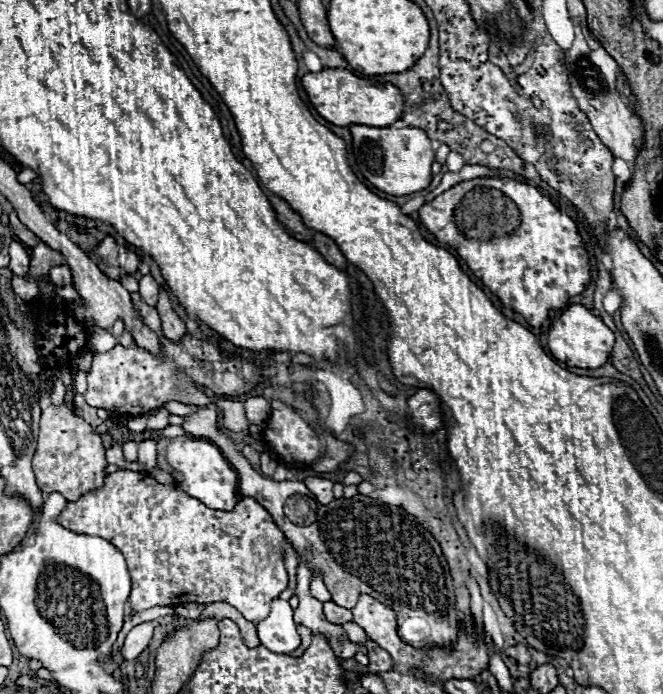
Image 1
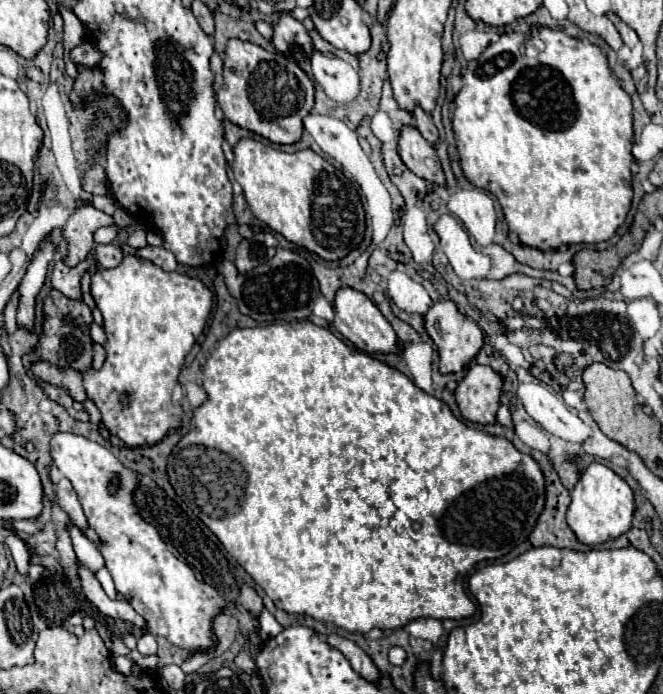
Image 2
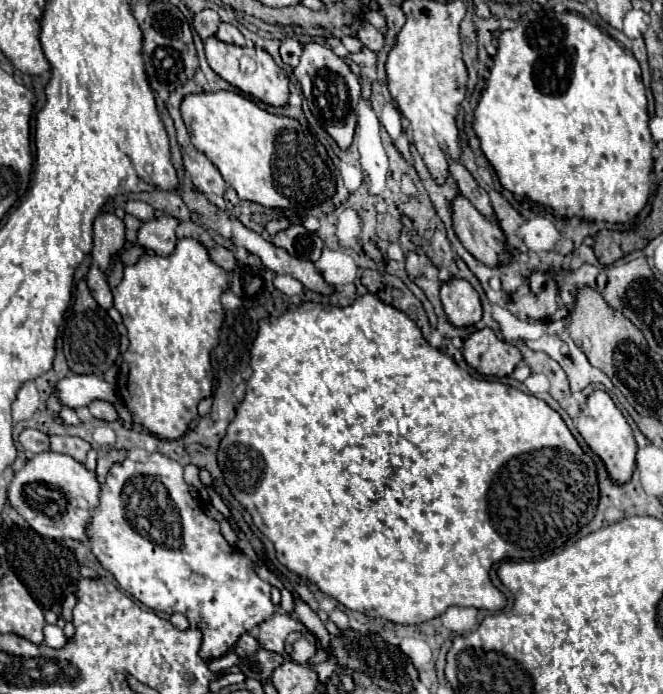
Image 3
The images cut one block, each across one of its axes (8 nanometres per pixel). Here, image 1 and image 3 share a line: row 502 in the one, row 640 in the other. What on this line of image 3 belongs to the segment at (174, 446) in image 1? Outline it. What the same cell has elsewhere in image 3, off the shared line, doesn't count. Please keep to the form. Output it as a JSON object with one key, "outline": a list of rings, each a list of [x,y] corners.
{"outline":[[[160,453],[151,454],[145,463],[128,458],[112,466],[100,492],[100,504],[92,514],[88,538],[92,542],[92,554],[132,598],[154,612],[182,612],[192,628],[202,628],[204,640],[200,656],[212,660],[230,652],[240,634],[266,622],[278,606],[272,602],[272,586],[258,578],[252,560],[224,540],[220,524],[206,516],[202,504],[190,494],[183,472],[182,464]]]}

